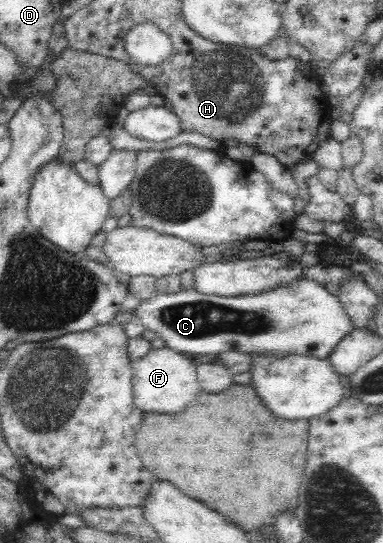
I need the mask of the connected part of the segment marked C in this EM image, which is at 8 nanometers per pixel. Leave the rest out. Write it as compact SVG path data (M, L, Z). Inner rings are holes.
M303 275L285 286L262 291L260 295L244 295L244 297L203 294L194 287L176 293L159 291L154 297L141 301L131 312L141 319L144 329L156 332L171 350L188 356L204 355L210 359L228 350L240 353L311 355L326 359L334 351L334 347L349 332L355 330L338 296L332 295L325 286Z

